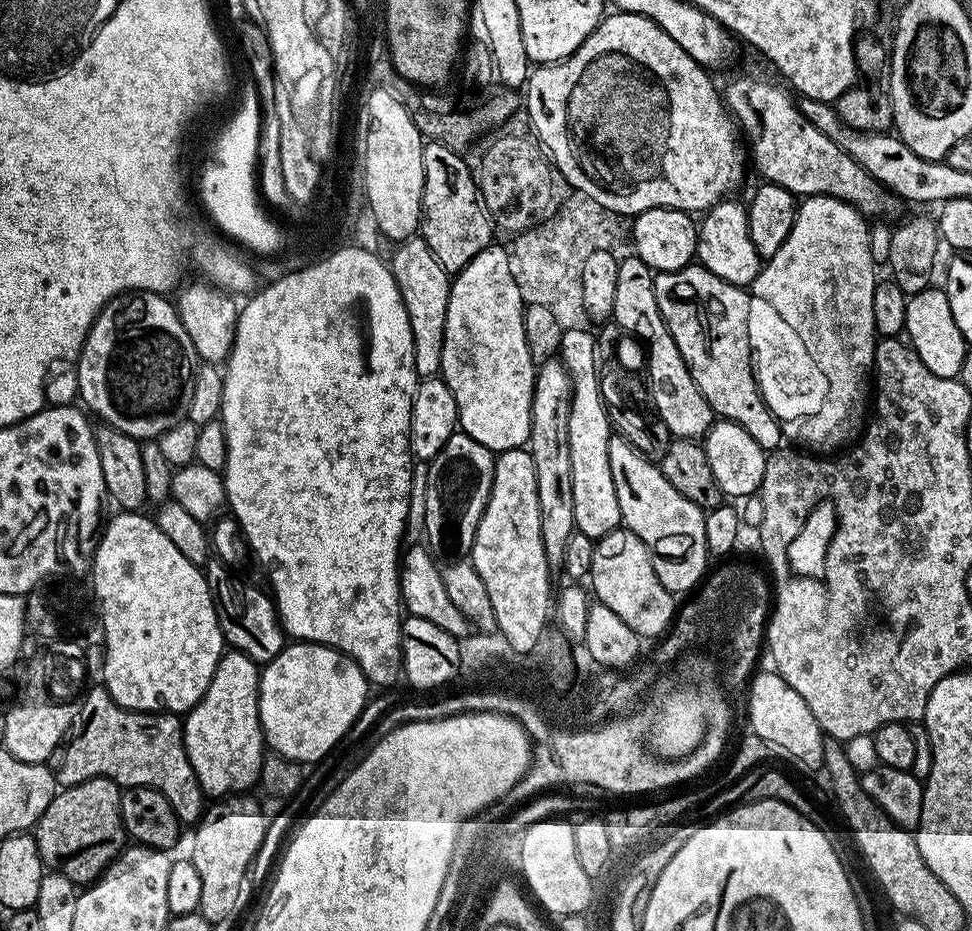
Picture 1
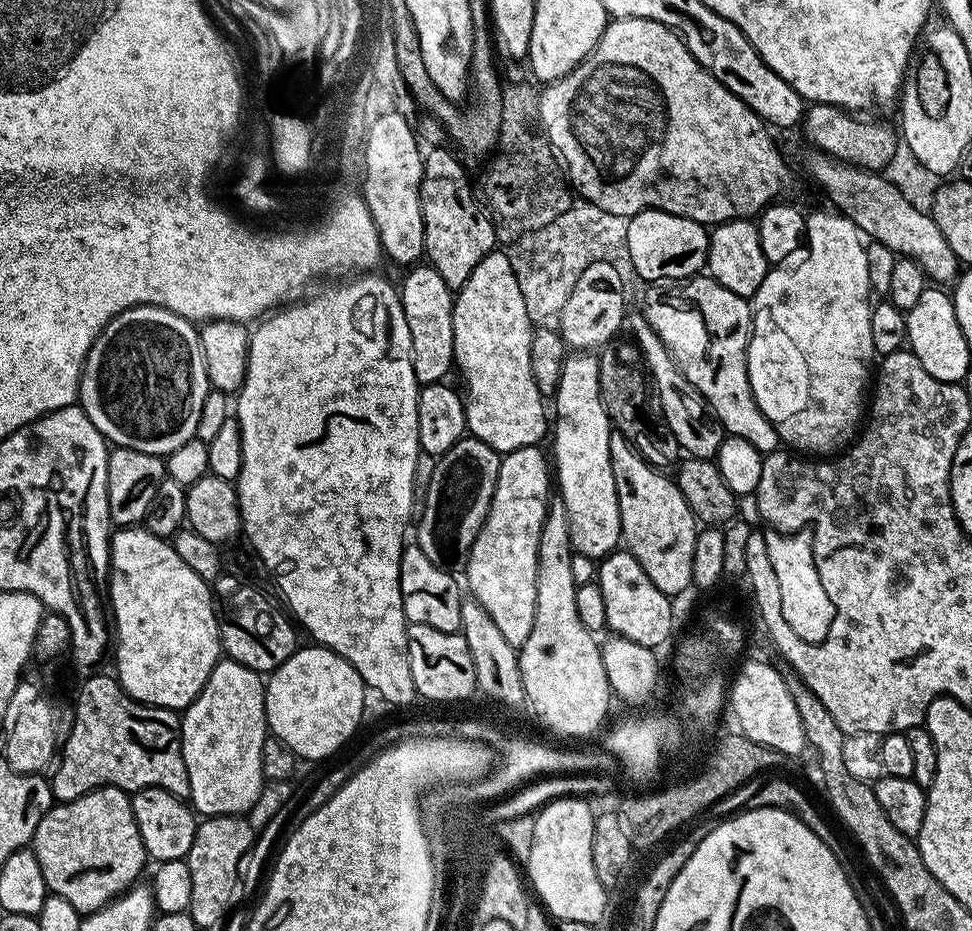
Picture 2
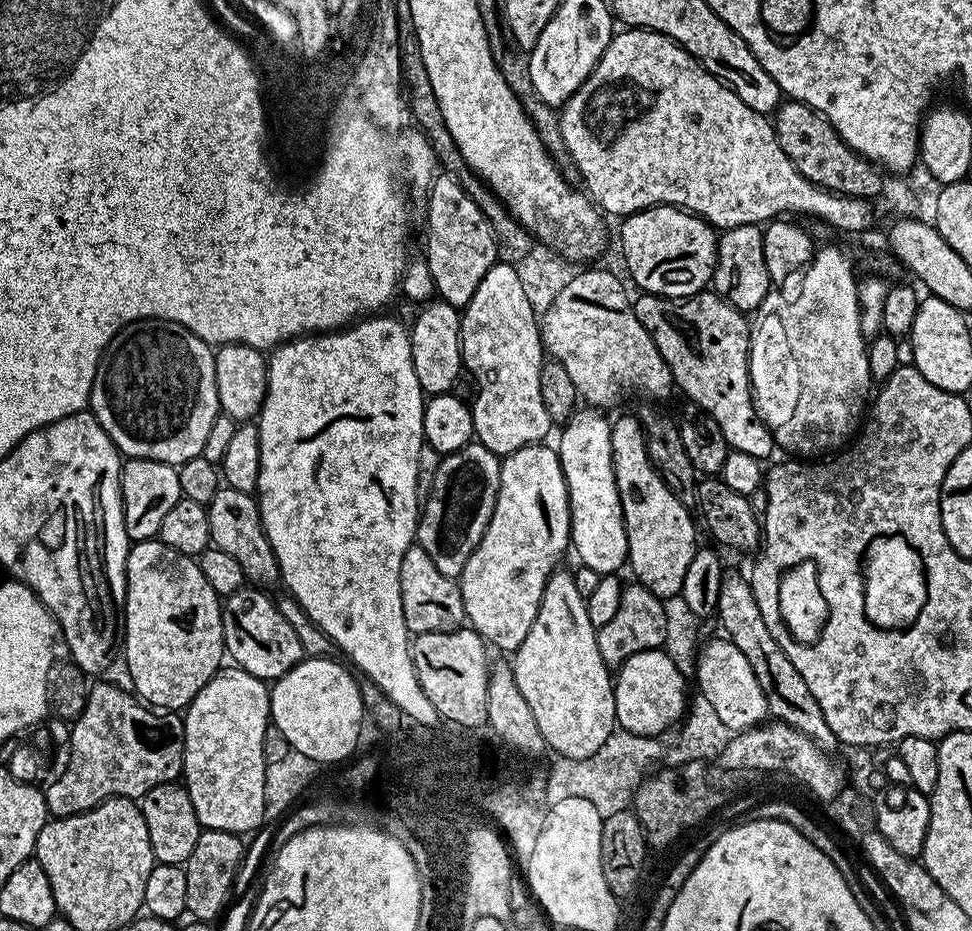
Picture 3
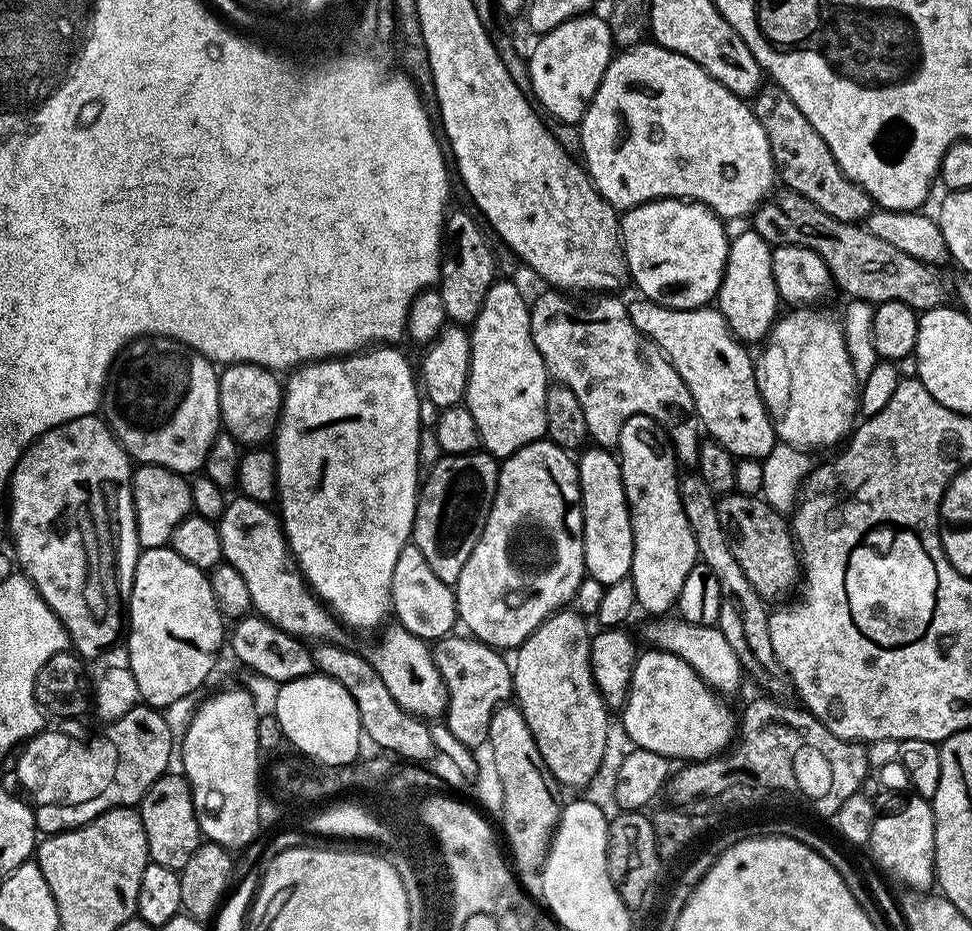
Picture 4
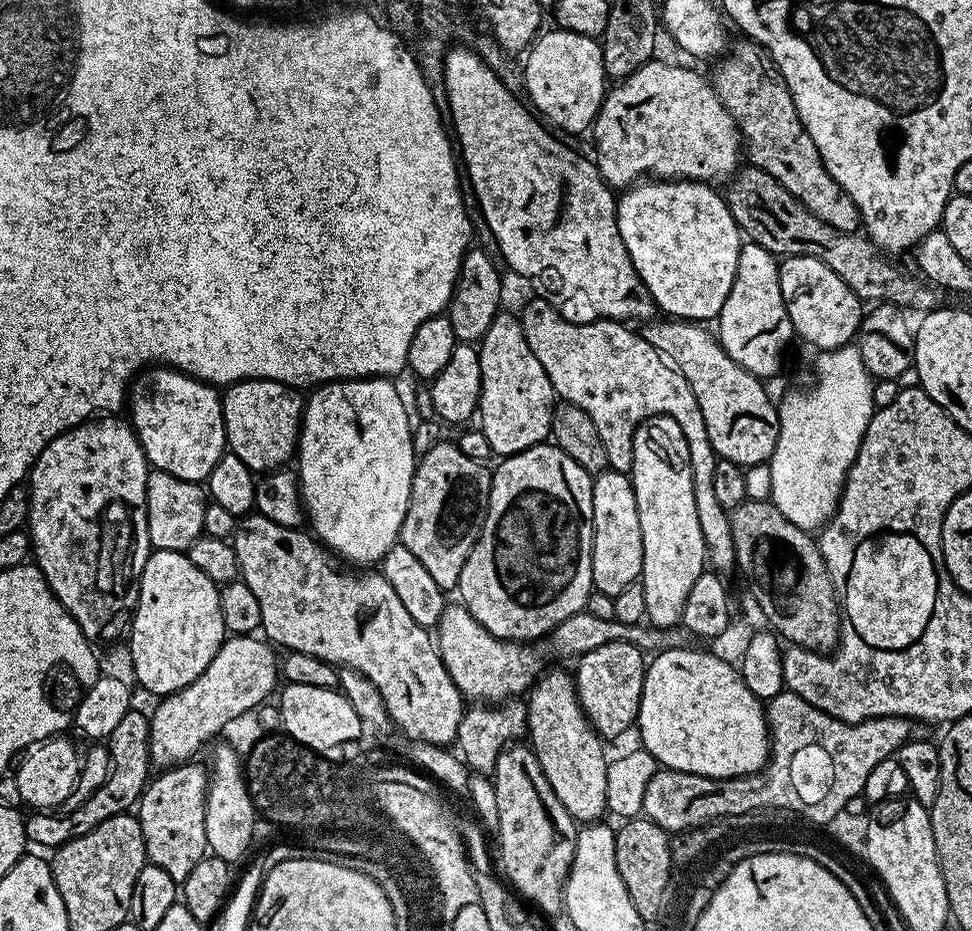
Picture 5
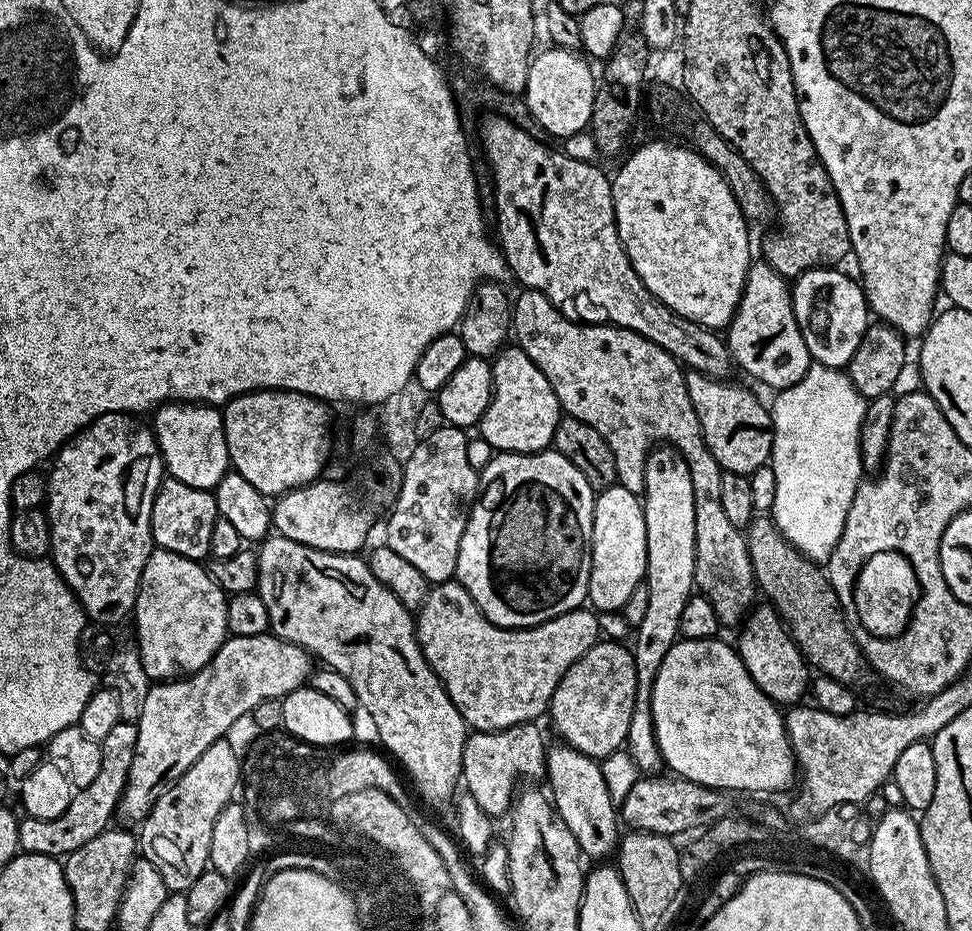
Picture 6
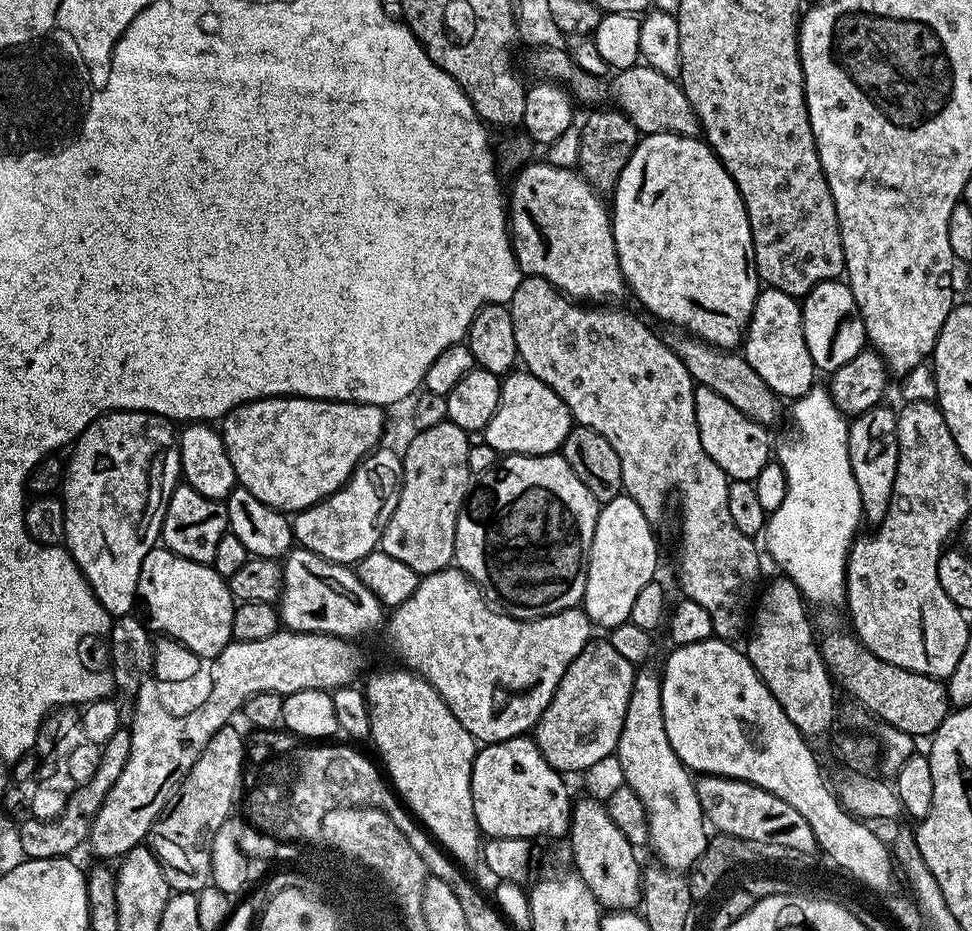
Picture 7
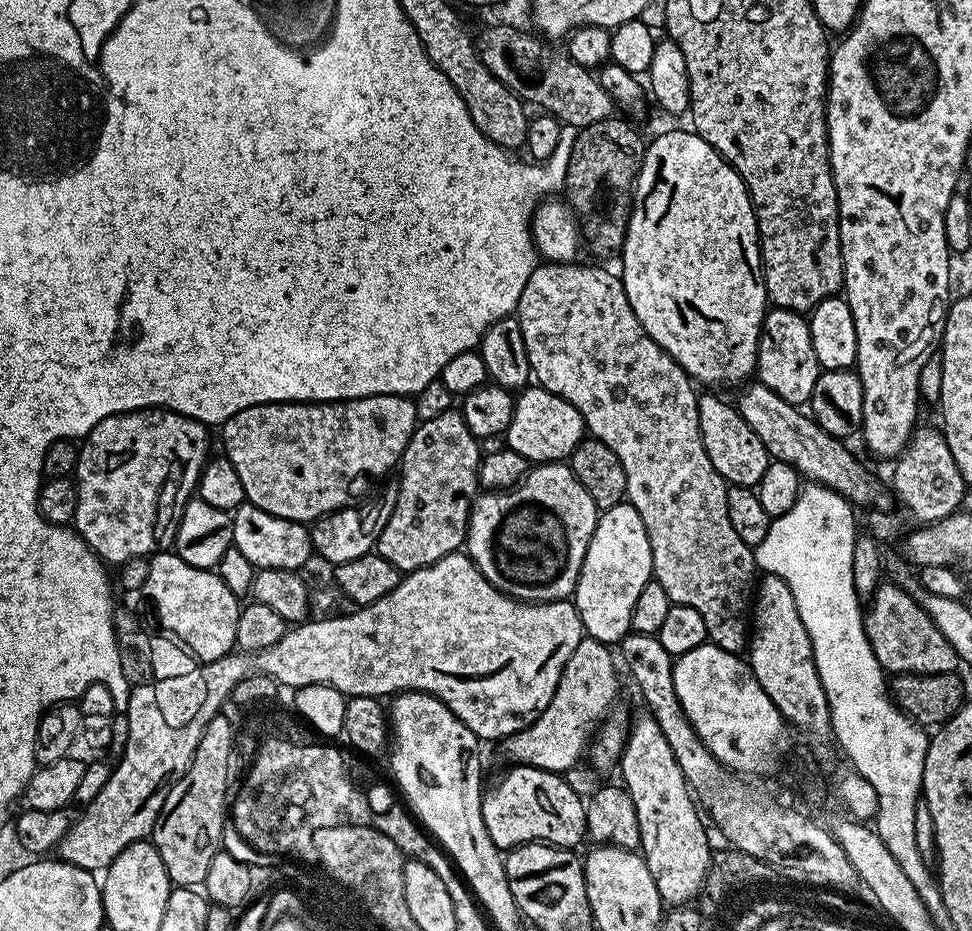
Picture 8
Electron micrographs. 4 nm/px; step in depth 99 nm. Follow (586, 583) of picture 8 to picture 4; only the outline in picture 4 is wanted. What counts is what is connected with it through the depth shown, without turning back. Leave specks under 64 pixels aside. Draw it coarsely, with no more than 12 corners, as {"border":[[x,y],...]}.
{"border":[[579,453],[584,570],[629,579],[632,519],[619,459]]}

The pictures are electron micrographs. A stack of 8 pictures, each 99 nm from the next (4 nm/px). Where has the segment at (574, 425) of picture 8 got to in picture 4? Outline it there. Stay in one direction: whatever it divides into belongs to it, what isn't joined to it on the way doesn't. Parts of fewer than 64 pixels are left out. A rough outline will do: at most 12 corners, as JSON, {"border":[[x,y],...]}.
{"border":[[497,279],[470,326],[483,451],[546,436],[530,306]]}

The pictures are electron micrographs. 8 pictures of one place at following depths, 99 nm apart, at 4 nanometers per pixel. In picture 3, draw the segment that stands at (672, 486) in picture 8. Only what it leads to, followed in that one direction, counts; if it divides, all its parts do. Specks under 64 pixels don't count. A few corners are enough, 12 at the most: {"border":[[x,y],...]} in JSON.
{"border":[[604,268],[539,321],[585,405],[664,400],[672,372]]}

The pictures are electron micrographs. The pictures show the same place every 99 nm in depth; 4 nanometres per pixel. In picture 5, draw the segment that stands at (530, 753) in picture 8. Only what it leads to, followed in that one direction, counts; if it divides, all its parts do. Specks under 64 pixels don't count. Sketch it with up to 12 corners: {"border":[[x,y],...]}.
{"border":[[624,640],[583,653],[576,697],[601,738],[640,714],[645,653]]}

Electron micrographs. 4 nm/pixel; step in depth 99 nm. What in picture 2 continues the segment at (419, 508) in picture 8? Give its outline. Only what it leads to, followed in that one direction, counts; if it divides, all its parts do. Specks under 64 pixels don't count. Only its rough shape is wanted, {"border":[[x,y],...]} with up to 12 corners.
{"border":[[471,434],[437,459],[415,540],[467,569],[501,453]]}

